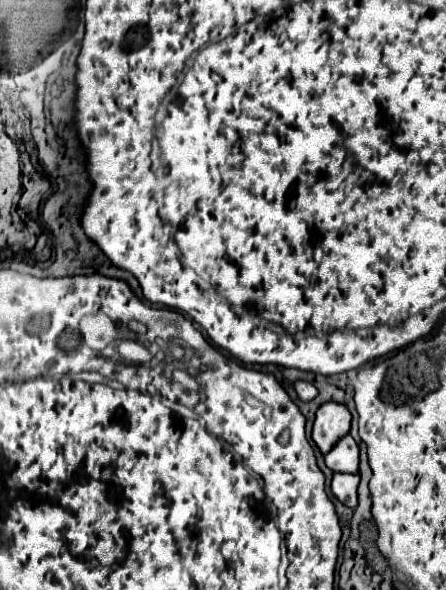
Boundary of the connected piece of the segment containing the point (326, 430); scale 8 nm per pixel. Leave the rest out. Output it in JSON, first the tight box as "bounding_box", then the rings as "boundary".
{"bounding_box":[313,402,351,454],"boundary":[[[327,402],[317,410],[317,418],[313,424],[313,442],[319,446],[321,454],[327,454],[337,438],[343,438],[351,430],[351,412],[345,404]]]}

